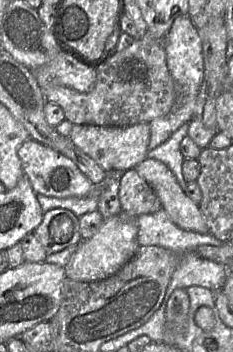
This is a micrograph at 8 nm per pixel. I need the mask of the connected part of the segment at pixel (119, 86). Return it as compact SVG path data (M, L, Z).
M148 32L119 52L100 60L92 66L96 69L96 82L89 92L79 92L65 86L46 88L46 102L59 105L65 114L65 119L72 124L88 124L105 127L125 127L142 122L151 122L170 112L176 99L176 88L169 72L163 42L154 39Z

